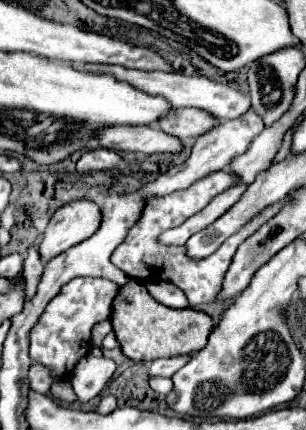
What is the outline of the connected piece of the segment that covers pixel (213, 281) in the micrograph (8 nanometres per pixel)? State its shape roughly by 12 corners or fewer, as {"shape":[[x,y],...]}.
{"shape":[[226,170],[150,196],[112,264],[136,280],[176,284],[190,306],[216,300],[240,242],[266,208],[206,260],[158,244],[234,184]]}

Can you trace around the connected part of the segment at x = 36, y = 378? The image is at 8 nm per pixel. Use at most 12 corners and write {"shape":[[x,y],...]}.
{"shape":[[32,364],[28,378],[32,390],[50,394],[56,378],[42,364]]}

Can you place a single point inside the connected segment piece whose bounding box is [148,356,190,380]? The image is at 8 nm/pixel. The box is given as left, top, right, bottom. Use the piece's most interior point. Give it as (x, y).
(165, 366)

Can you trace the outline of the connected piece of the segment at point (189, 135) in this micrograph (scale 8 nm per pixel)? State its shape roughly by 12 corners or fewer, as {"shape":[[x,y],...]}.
{"shape":[[174,108],[156,128],[196,140],[216,124],[198,108]]}

